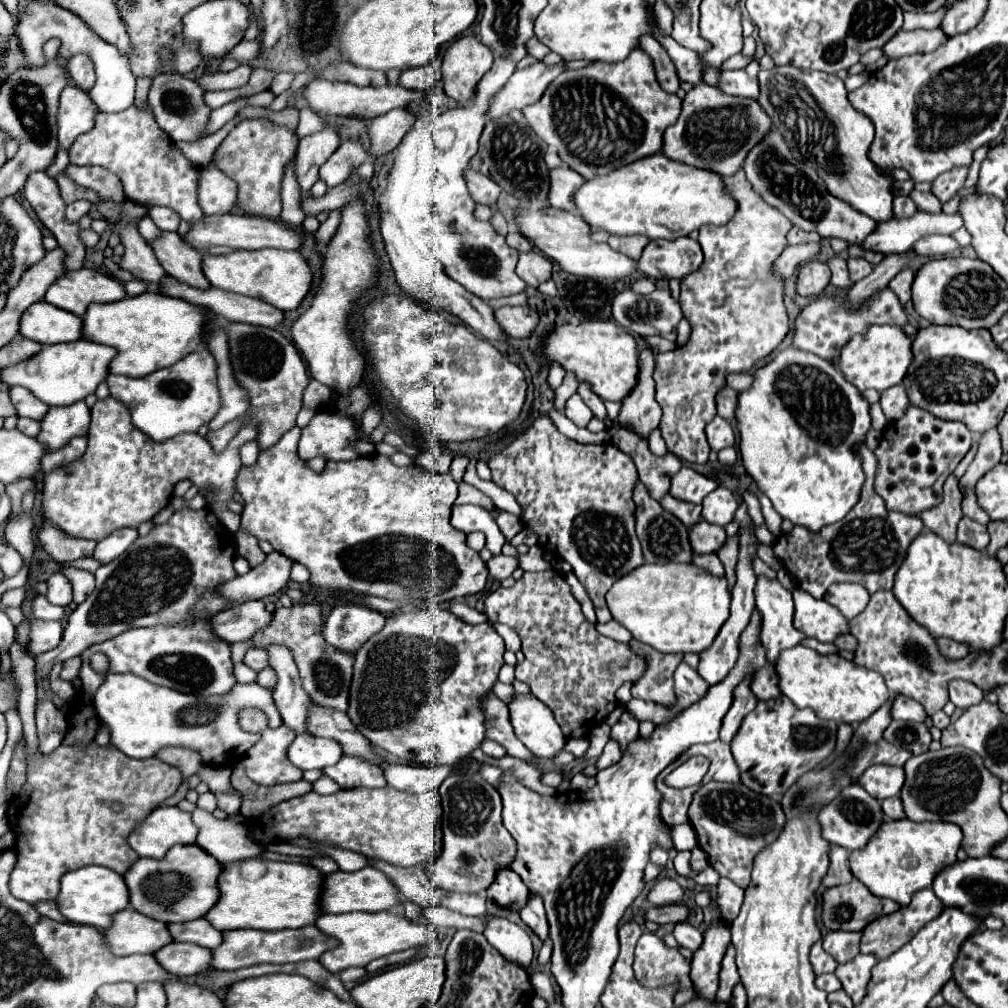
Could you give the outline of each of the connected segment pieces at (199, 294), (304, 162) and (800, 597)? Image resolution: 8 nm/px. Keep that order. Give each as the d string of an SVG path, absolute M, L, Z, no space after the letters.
M163 276L163 280L159 282L159 290L163 294L167 294L167 296L177 296L177 298L189 300L193 304L205 306L205 308L213 310L217 316L227 318L231 322L245 322L245 324L253 324L253 326L269 326L269 328L273 328L273 326L277 326L283 320L283 312L277 310L277 308L273 308L271 304L265 304L263 300L247 298L247 296L233 294L233 292L227 292L227 290L221 290L221 288L213 288L213 286L209 286L207 290L201 290L201 288L191 288L189 284L183 284L181 280Z
M325 126L321 132L299 140L293 172L299 182L301 194L309 192L311 186L319 180L317 176L319 166L337 150L337 146L339 146L339 134L331 126Z
M801 588L793 590L793 602L795 602L795 618L793 618L793 626L803 632L809 638L817 638L819 642L833 642L837 636L847 634L849 632L849 622L847 618L835 610L831 604L827 604L825 600L817 600L811 594L803 592Z

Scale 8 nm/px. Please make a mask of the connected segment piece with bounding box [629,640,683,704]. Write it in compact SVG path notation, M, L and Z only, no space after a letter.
M631 640L629 644L649 664L647 672L643 674L643 680L637 680L631 688L633 698L653 700L659 704L673 704L675 702L673 672L679 666L679 662L683 660L683 654L661 654L659 650L655 650L639 640Z

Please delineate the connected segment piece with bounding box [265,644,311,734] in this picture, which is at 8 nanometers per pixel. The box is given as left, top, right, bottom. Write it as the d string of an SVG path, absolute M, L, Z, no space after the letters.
M269 644L265 650L269 652L271 668L277 672L273 700L283 718L283 724L297 734L303 734L307 722L307 704L311 698L307 696L307 692L303 692L291 650L283 644Z

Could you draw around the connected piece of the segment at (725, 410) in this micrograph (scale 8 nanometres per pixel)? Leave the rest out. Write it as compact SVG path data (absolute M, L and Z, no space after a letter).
M725 386L723 390L717 392L717 414L729 422L735 420L735 406L737 406L737 392L729 386Z

